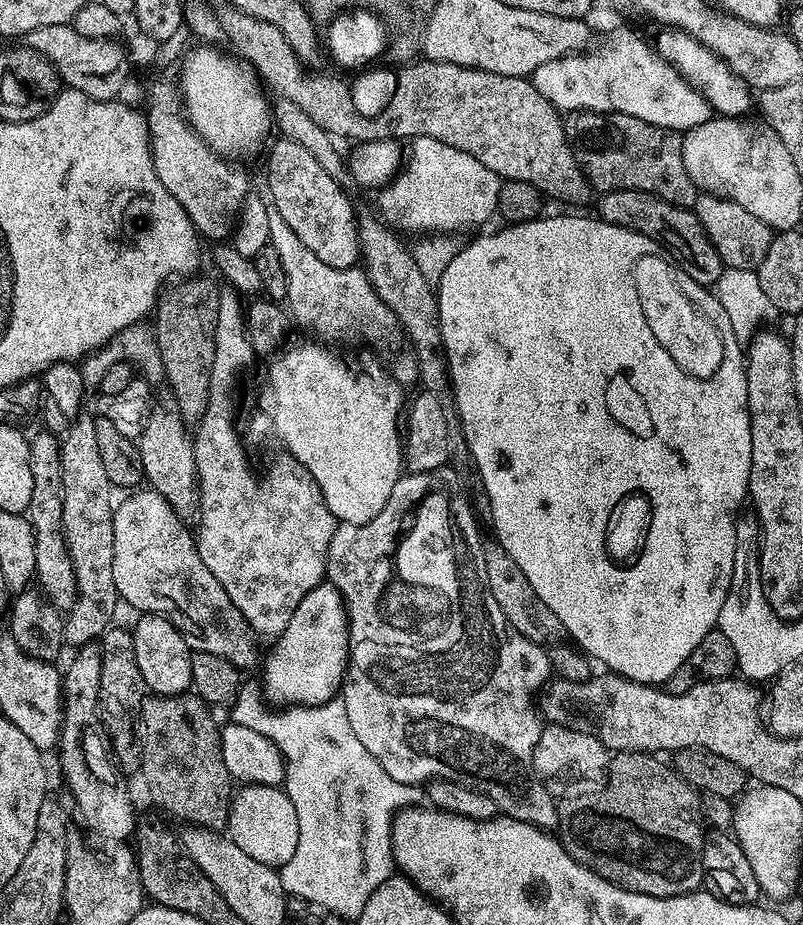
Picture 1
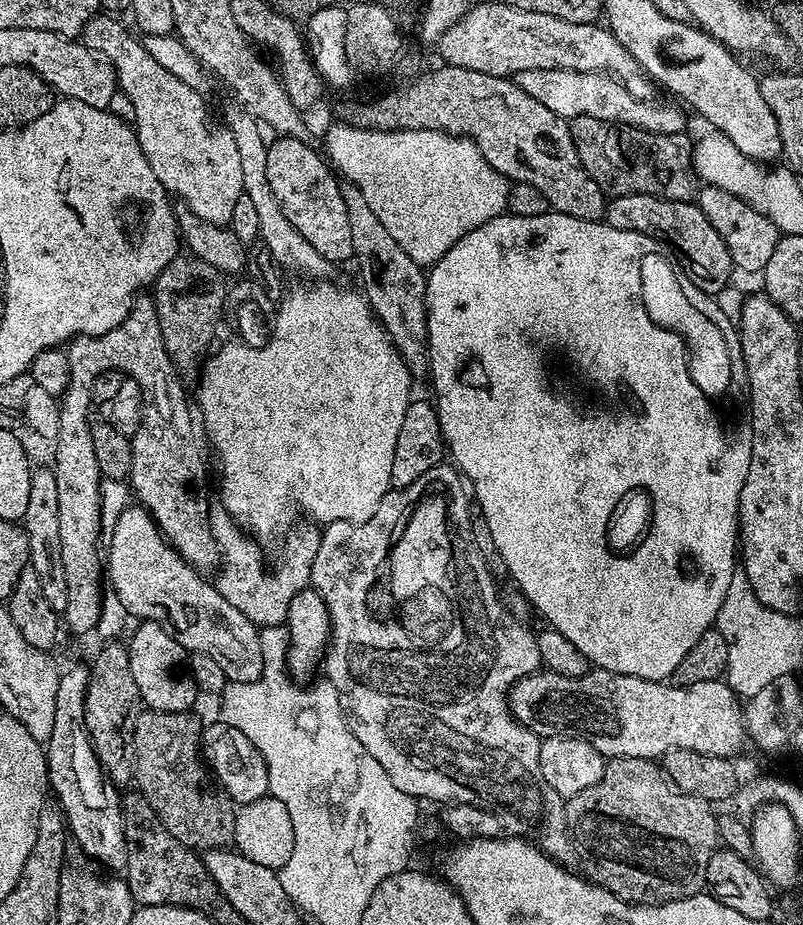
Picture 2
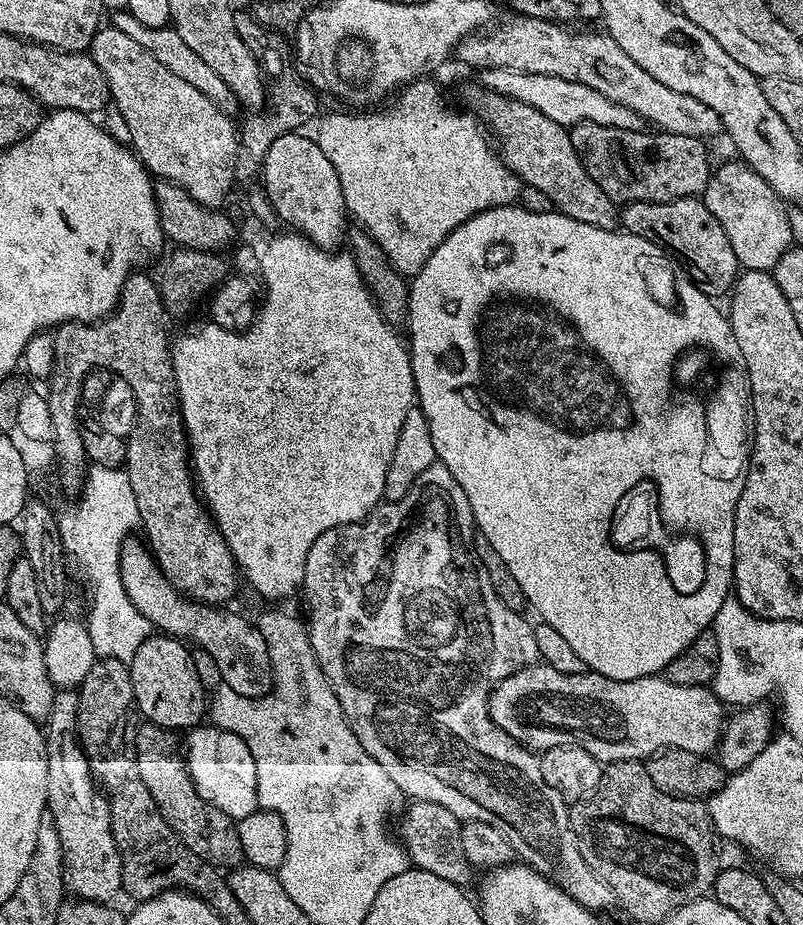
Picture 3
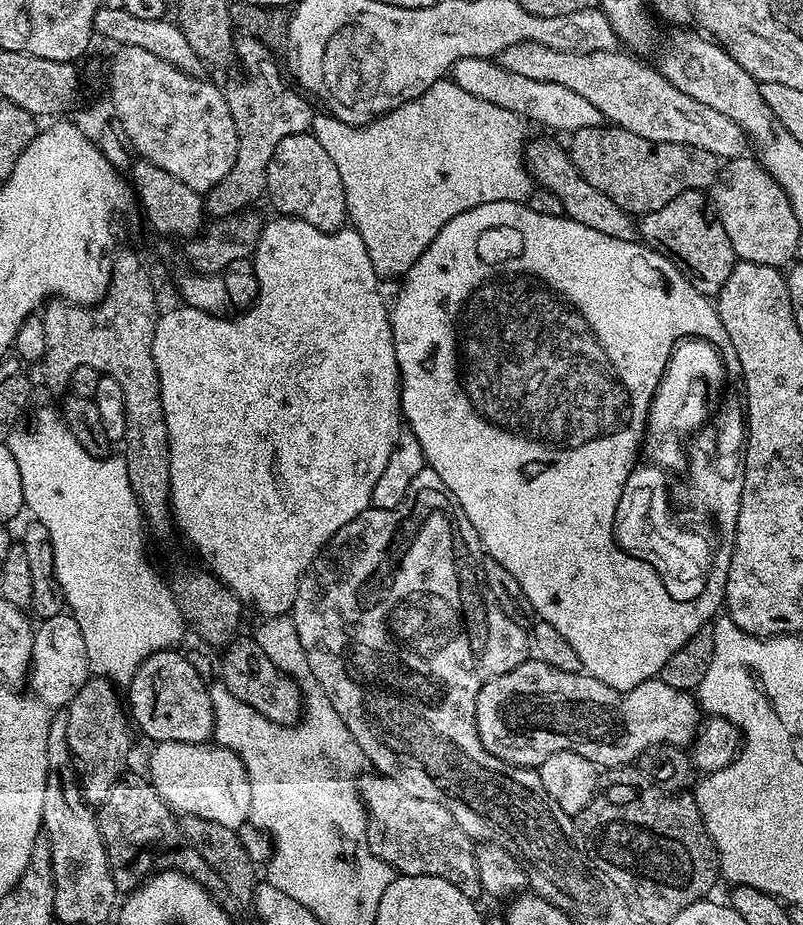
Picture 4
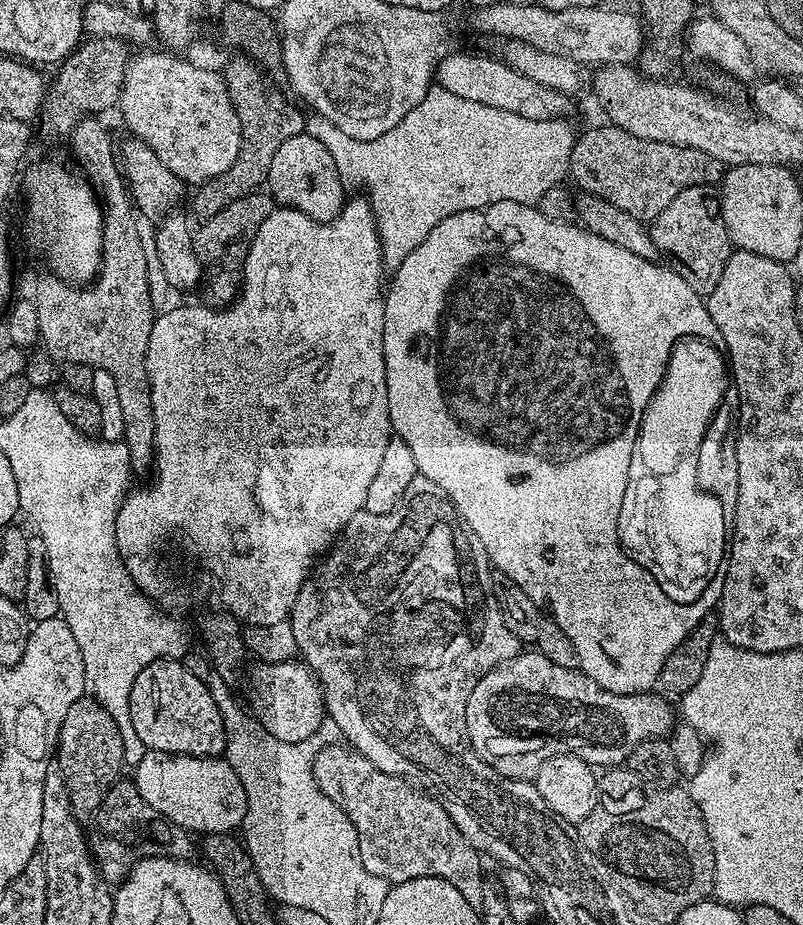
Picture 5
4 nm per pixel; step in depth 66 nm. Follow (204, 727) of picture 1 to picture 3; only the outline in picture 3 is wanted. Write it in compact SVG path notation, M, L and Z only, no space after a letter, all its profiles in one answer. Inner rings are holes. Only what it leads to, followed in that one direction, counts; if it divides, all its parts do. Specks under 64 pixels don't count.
M141 723L136 729L136 770L135 775L150 790L156 808L164 821L178 834L198 858L216 865L221 870L239 868L245 863L242 842L239 841L237 821L222 810L199 796L198 790L188 773L185 757L176 753L175 731L159 728L156 724Z

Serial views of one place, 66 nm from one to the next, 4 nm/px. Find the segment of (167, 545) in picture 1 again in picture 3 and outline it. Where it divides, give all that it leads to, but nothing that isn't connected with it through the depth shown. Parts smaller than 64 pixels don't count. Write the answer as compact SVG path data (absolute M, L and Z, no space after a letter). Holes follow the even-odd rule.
M136 538L124 541L120 551L120 577L122 586L139 612L150 621L153 629L161 633L191 642L195 647L205 648L218 662L223 687L243 696L266 696L272 686L270 650L266 650L266 638L259 628L248 624L236 612L215 604L201 604L189 600L164 576L156 557Z

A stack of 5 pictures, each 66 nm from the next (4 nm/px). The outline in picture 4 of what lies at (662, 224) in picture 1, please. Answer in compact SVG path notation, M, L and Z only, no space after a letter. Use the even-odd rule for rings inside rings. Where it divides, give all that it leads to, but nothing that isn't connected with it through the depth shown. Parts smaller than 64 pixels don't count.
M703 191L683 192L678 194L678 198L674 198L674 202L662 206L662 210L644 213L638 220L638 236L648 247L668 257L690 282L690 286L709 298L719 296L722 286L726 286L726 278L730 278L730 270L734 270L738 263L734 246L730 246L730 238L726 238L726 230L722 230L722 222L716 216L716 209Z

